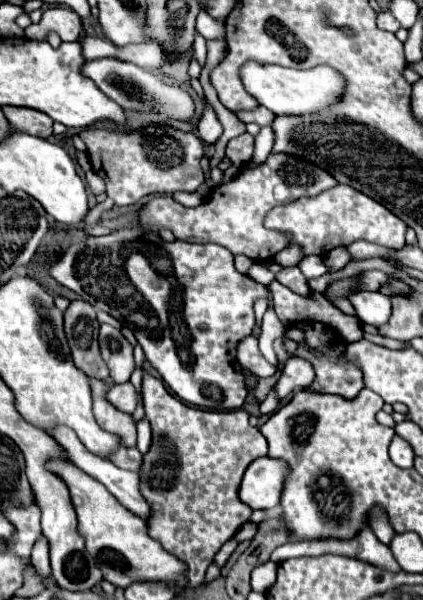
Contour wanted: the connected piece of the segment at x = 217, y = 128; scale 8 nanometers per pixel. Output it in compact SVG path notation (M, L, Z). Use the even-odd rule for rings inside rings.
M204 101L204 111L198 121L198 137L206 143L214 143L220 135L222 135L222 125L218 121L218 115L214 107L208 101Z

